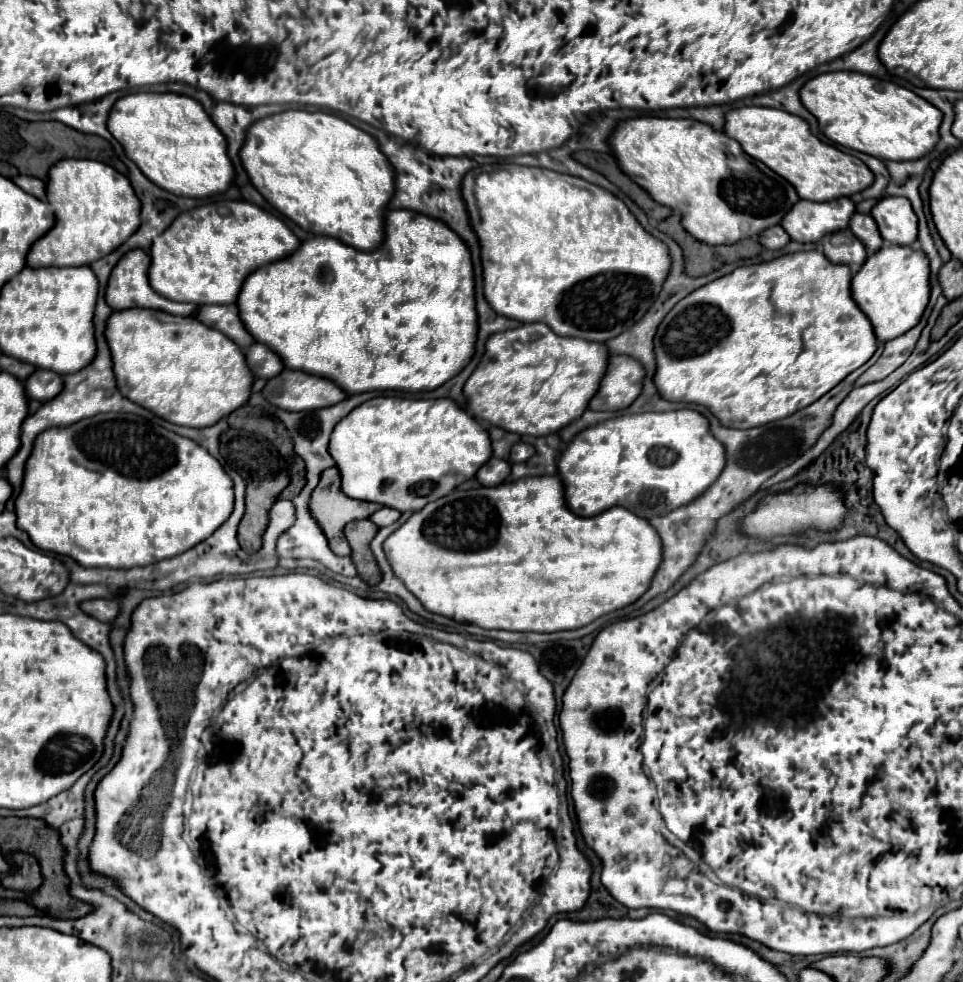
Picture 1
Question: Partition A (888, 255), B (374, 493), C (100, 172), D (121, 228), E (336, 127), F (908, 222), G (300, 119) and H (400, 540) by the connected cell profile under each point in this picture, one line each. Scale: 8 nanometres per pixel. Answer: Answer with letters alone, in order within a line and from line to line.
A
B
C D
E G
F
H

